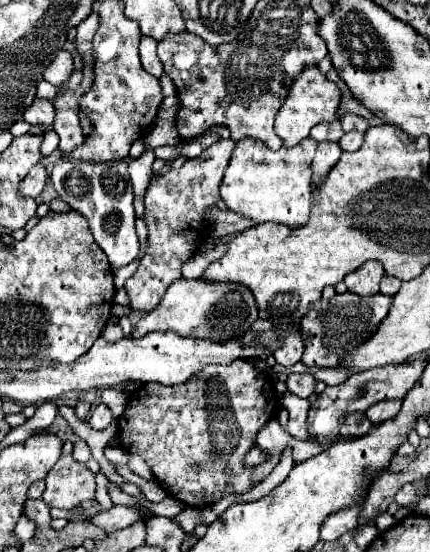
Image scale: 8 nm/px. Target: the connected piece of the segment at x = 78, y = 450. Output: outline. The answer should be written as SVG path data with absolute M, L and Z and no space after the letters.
M80 439L80 441L76 441L76 445L74 445L74 451L72 451L72 457L76 459L76 461L80 461L80 463L88 463L90 459L92 459L92 453L90 453L90 449L88 449L88 445Z

